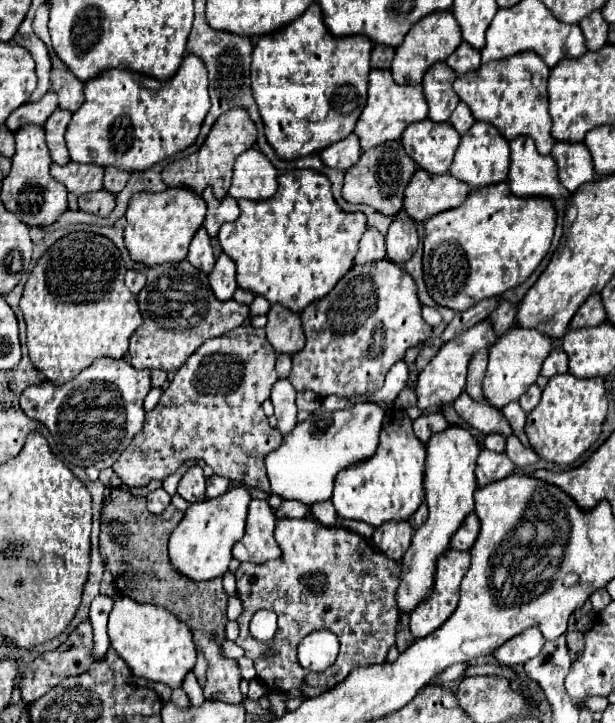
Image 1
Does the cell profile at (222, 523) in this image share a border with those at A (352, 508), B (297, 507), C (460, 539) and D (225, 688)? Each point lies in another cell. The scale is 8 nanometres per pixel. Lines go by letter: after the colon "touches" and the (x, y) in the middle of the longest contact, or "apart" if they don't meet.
A: apart
B: apart
C: apart
D: touches (175, 567)

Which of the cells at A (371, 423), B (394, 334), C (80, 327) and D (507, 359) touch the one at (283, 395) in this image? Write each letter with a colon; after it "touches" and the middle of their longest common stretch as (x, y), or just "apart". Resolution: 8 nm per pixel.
A: touches (291, 430)
B: touches (291, 384)
C: apart
D: apart

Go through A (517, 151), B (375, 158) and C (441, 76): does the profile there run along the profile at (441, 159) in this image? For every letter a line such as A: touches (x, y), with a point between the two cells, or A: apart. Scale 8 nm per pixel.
A: apart
B: touches (407, 153)
C: touches (436, 121)

